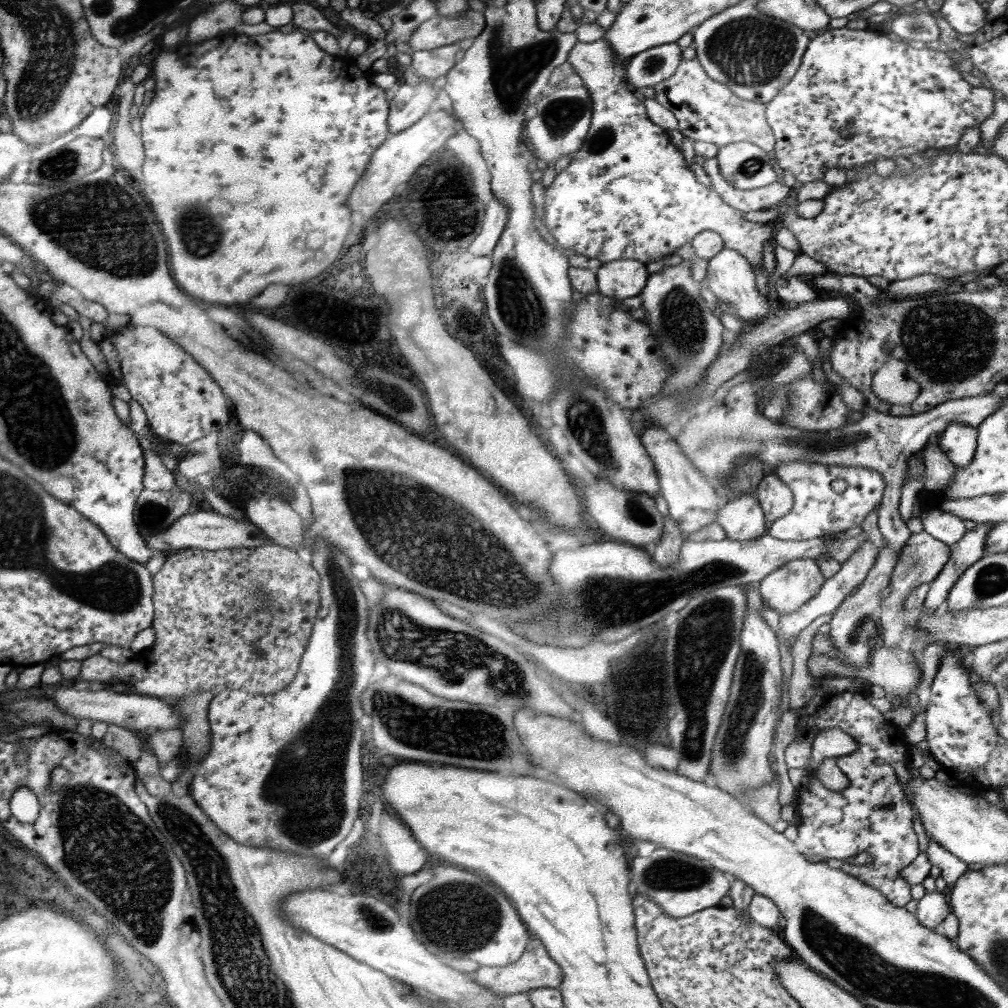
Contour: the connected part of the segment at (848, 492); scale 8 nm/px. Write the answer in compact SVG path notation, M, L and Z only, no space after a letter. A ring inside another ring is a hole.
M796 462L780 463L776 467L775 475L785 482L793 492L792 508L780 518L777 518L767 529L767 533L778 540L810 540L825 534L838 533L862 524L862 521L870 514L871 510L877 509L883 497L885 482L878 471L864 469L862 467L846 467L838 465L822 465L822 463ZM833 480L844 480L846 488L842 492L832 489Z

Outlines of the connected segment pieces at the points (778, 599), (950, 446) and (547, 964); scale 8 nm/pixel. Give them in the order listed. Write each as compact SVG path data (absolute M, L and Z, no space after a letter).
M800 558L786 562L760 581L760 594L779 615L798 611L814 598L825 577L814 559Z
M951 422L935 439L952 465L960 469L972 462L977 449L979 431L980 428L961 422Z
M532 937L525 952L514 964L503 967L479 965L478 970L468 974L469 978L489 988L491 992L501 998L510 994L527 993L531 988L546 987L558 989L562 982L562 969L557 962L552 961L546 948L538 941L539 939L536 939L536 937Z

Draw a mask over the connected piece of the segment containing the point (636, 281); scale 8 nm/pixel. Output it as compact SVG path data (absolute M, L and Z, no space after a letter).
M630 259L601 263L595 272L599 292L615 300L641 295L650 275L646 267L644 263Z

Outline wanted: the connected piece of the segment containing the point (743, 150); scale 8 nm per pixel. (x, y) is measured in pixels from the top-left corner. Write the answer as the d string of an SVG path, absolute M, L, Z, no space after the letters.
M733 142L720 147L715 157L726 182L742 191L779 180L772 169L772 154L752 142Z

